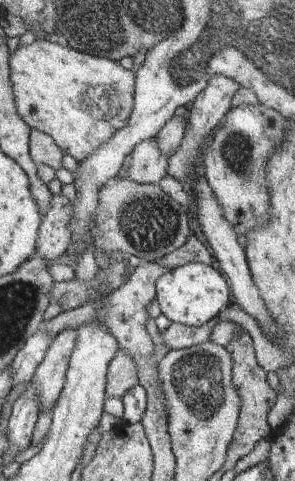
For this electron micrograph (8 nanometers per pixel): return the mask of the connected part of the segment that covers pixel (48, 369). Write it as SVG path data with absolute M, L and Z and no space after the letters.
M64 329L57 333L43 362L33 374L32 382L40 392L40 412L53 409L60 397L76 339L75 329Z

